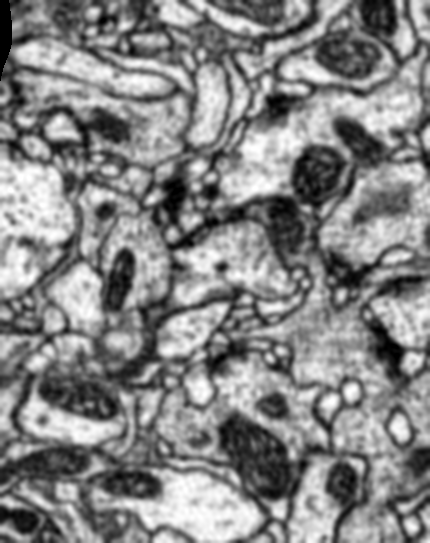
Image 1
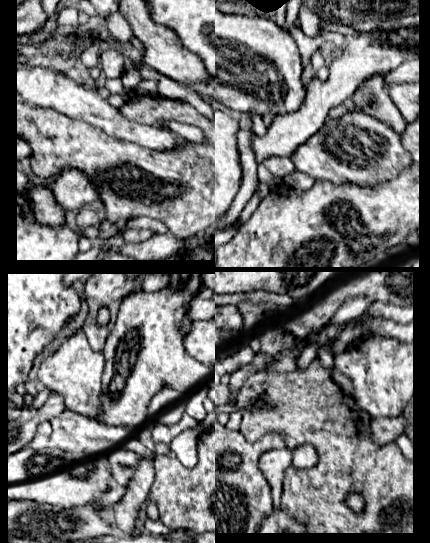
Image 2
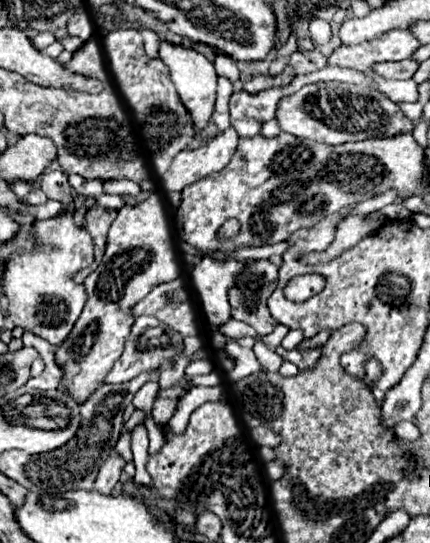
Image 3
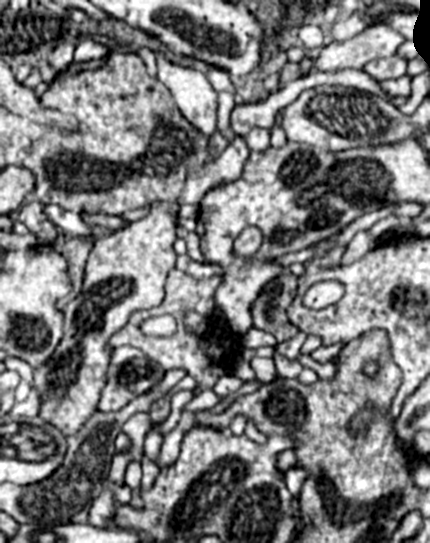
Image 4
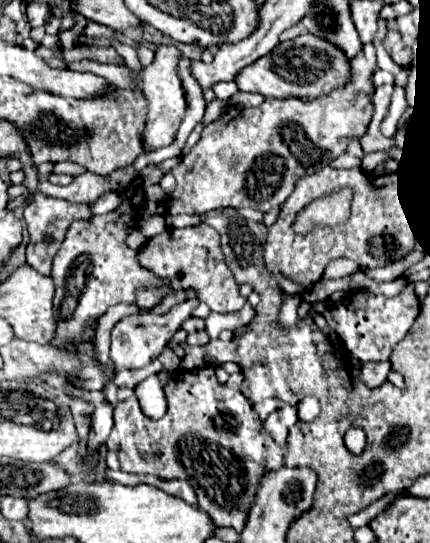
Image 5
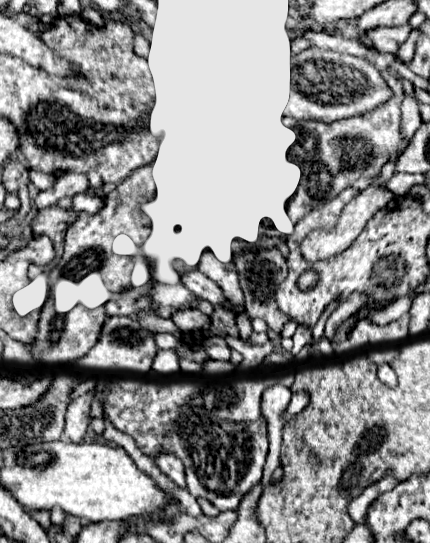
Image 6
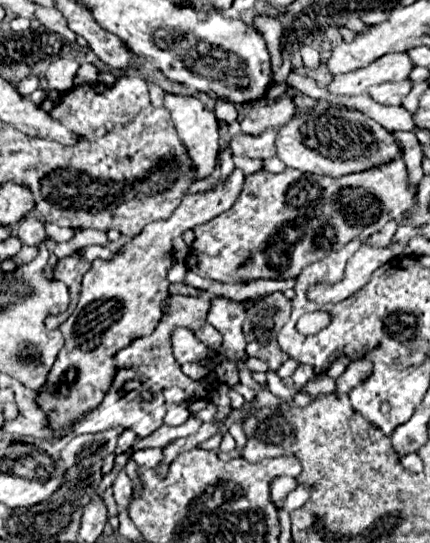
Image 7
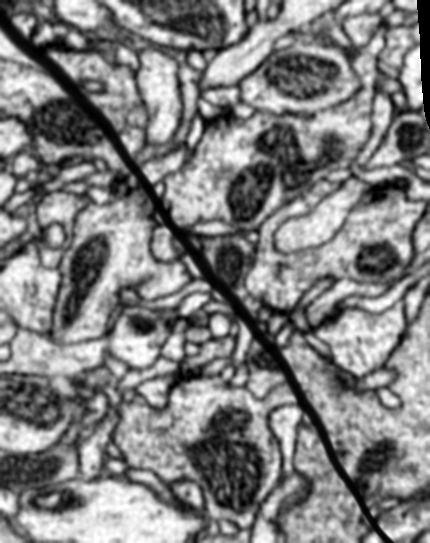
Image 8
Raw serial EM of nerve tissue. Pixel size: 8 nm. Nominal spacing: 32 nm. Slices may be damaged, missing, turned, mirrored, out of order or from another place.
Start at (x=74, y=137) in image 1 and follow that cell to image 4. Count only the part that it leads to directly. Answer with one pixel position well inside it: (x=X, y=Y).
(x=0, y=196)

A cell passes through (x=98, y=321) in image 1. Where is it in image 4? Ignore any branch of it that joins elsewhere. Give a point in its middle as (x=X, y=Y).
(x=18, y=307)

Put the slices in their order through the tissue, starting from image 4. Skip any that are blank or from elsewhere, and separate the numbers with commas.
4, 3, 7, 6, 8, 2, 5, 1

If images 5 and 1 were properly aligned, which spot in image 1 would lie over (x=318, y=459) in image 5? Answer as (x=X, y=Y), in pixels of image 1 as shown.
(x=364, y=447)

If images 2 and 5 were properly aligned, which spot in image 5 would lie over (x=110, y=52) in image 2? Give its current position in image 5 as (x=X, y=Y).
(x=33, y=2)

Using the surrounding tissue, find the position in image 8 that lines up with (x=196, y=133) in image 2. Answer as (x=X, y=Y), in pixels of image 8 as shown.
(x=102, y=87)

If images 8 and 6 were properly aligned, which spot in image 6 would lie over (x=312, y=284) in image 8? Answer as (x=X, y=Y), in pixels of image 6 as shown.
(x=332, y=296)

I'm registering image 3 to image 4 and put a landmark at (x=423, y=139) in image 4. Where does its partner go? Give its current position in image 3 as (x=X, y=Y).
(x=426, y=137)

